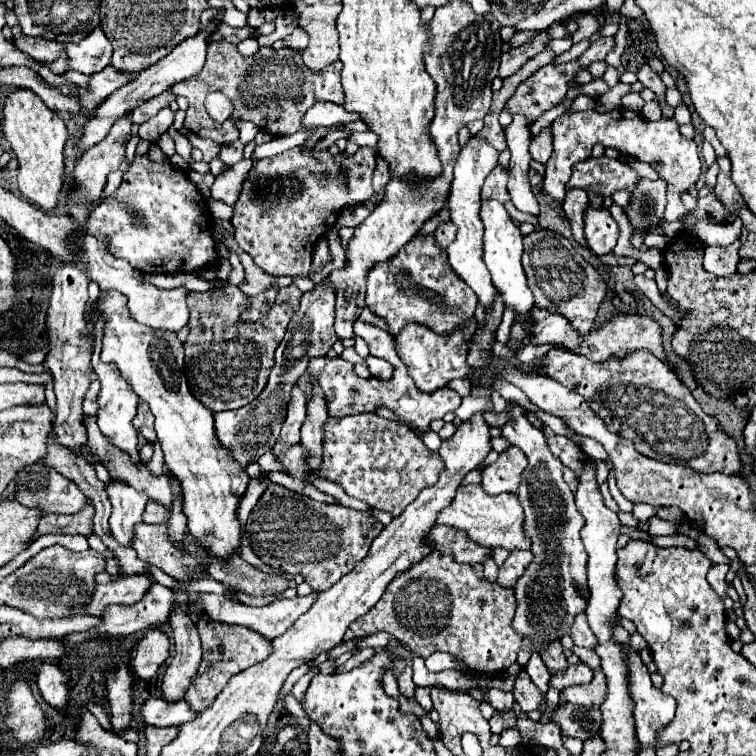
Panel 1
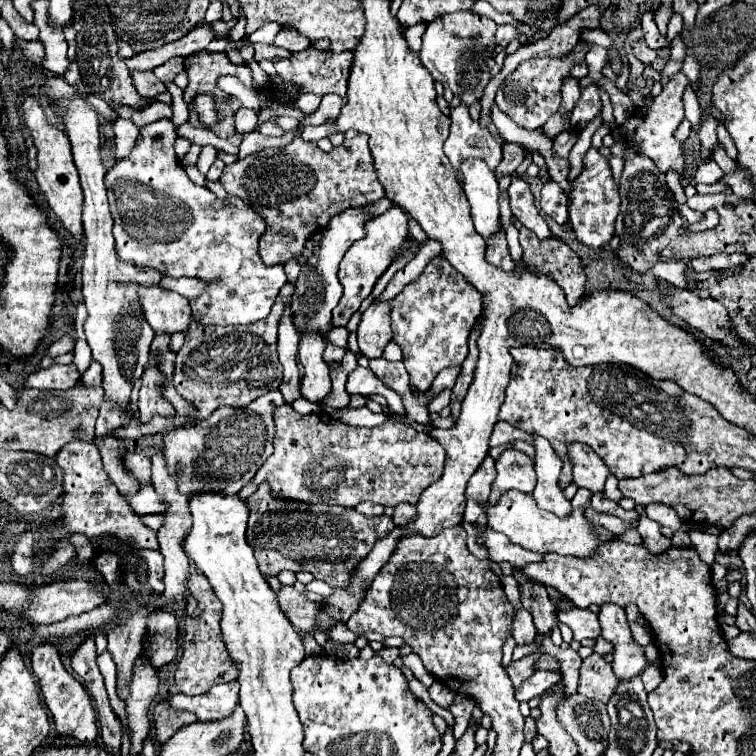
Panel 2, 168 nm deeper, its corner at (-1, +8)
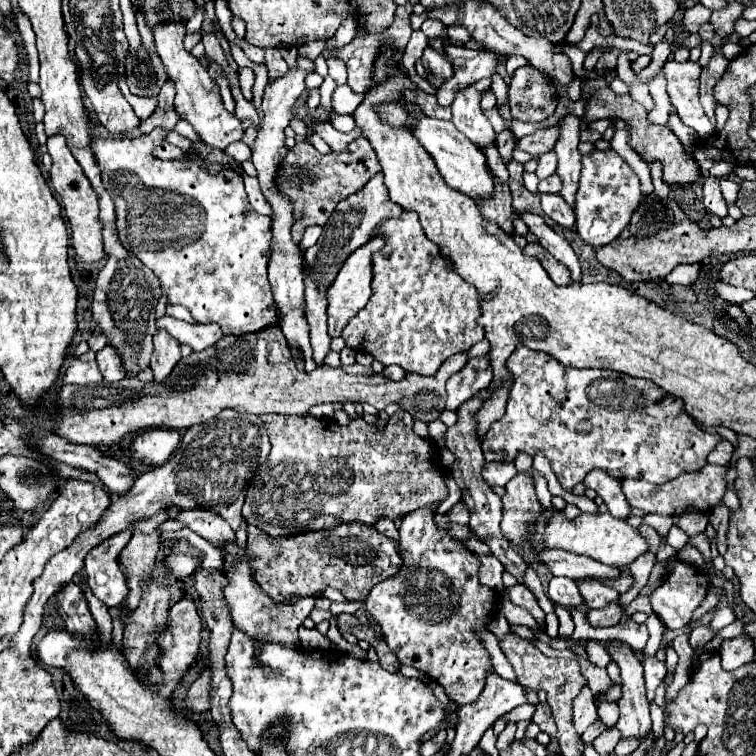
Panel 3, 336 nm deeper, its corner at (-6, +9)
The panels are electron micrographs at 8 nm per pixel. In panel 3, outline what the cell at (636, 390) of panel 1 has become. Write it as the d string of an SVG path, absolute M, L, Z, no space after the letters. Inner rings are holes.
M516 346L506 360L514 374L514 386L508 394L506 414L494 422L482 442L486 462L512 462L518 450L534 454L542 450L552 464L554 474L564 490L572 490L590 470L604 468L616 480L638 478L652 484L664 484L678 474L698 472L708 464L708 454L722 442L720 434L704 432L696 426L694 418L684 414L680 398L664 394L654 382L634 378L628 374L616 374L608 370L578 370L566 368L546 352ZM596 372L604 376L596 378Z

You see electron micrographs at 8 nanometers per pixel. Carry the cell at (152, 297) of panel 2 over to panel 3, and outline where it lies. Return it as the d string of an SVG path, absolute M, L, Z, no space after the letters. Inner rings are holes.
M172 316L158 318L158 328L166 330L180 344L188 344L194 352L200 352L200 350L216 344L224 336L220 326L216 326L216 324L200 324L200 322L190 324L190 322L172 318Z

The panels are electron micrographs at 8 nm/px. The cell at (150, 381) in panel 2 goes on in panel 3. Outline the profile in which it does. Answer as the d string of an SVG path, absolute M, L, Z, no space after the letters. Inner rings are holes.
M158 330L154 334L154 354L152 354L152 374L154 374L154 382L162 382L178 364L180 360L180 344L168 336L168 332Z

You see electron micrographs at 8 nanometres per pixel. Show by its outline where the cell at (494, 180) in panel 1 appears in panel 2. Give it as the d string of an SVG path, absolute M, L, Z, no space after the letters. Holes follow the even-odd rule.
M515 143L503 145L503 163L495 169L495 173L513 173L525 159L525 153L527 149L521 145L515 145Z

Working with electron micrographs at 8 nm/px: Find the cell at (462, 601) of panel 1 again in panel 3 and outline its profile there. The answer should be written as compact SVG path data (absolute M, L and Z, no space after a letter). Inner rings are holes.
M436 506L418 508L402 518L400 526L400 556L402 566L384 582L376 584L372 592L368 594L366 610L374 616L374 620L382 626L386 644L390 650L398 656L398 660L406 666L414 666L420 672L428 674L434 682L438 682L450 700L456 704L470 704L476 698L480 698L484 690L486 676L494 670L492 658L488 650L484 648L484 642L474 634L474 630L488 630L488 624L492 620L492 614L498 612L498 598L500 594L480 584L478 580L478 558L474 552L470 552L462 542L448 536L444 530L436 528L432 522L432 514L436 512Z

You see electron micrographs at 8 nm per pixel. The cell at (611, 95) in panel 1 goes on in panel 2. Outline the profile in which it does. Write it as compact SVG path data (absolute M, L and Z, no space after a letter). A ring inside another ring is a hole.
M597 115L595 121L591 121L591 123L581 131L579 141L573 145L573 149L571 149L569 157L567 157L567 161L569 161L569 175L567 175L567 179L569 179L569 181L575 181L575 177L581 173L581 169L583 169L583 157L585 157L585 153L589 151L589 147L591 147L591 137L593 137L593 133L599 129L601 123L603 123L603 119L601 119L601 115Z

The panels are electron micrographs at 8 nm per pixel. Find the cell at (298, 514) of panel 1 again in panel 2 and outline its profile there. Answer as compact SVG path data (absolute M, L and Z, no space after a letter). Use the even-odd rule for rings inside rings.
M261 483L259 489L247 499L249 527L247 543L253 547L259 561L259 569L267 577L275 577L281 571L309 571L315 579L343 589L351 581L351 573L367 557L371 547L391 533L393 519L387 515L365 517L355 509L309 505L299 501L273 499L269 485Z

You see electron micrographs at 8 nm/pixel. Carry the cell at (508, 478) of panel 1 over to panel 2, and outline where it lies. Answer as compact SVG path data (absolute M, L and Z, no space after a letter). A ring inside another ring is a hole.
M505 451L497 461L497 479L493 483L489 503L497 503L499 497L511 489L521 493L533 493L537 477L533 469L533 461L521 451Z

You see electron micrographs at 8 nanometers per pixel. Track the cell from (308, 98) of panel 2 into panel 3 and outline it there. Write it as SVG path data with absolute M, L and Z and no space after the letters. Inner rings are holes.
M330 58L328 60L328 70L330 70L330 76L336 80L336 84L346 84L346 66L344 66L344 62L340 62L336 58Z

